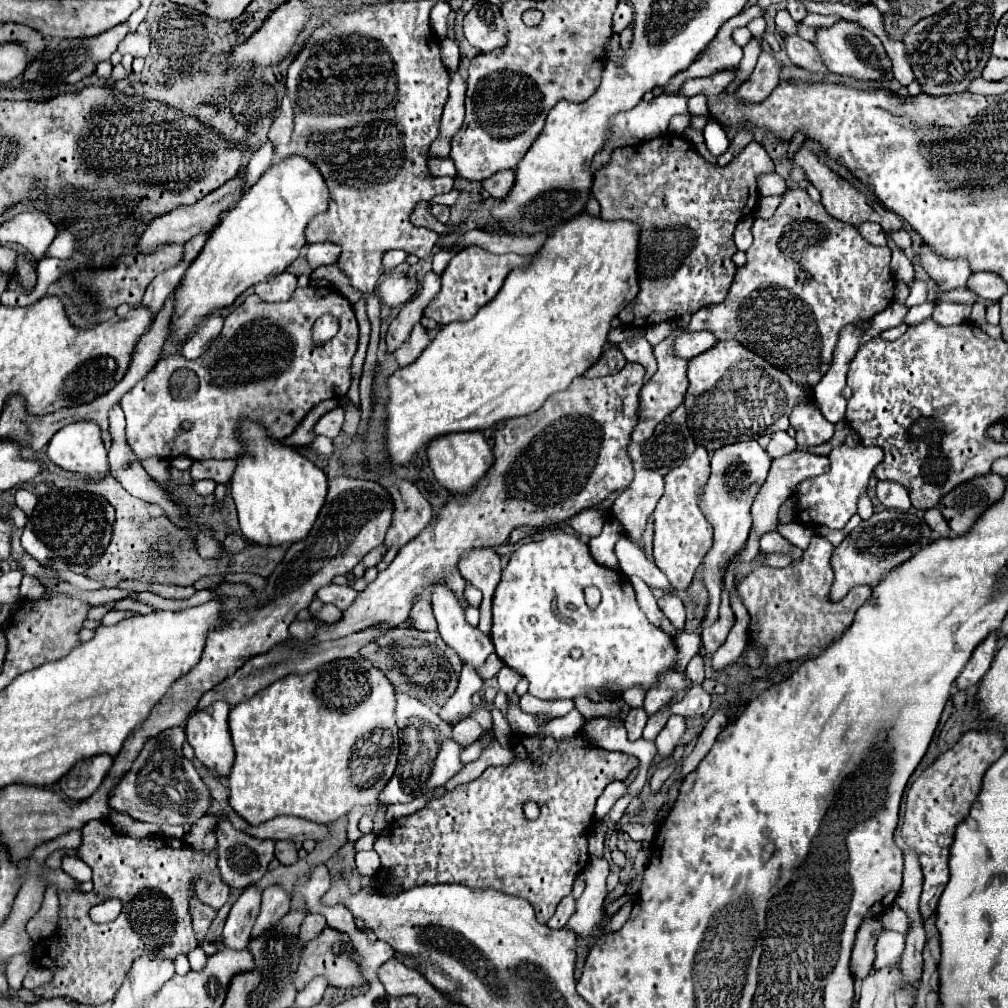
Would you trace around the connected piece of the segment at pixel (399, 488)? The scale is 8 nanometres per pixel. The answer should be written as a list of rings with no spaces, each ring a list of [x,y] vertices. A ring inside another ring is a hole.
[[[384,477],[378,479],[394,499],[394,523],[390,525],[384,545],[390,547],[404,547],[408,541],[418,537],[434,519],[430,503],[422,497],[416,485],[396,479]]]

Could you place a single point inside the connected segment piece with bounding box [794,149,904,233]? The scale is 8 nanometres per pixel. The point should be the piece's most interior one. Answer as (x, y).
(841, 200)

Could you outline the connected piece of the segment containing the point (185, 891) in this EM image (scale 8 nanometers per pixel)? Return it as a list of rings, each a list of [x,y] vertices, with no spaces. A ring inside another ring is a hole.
[[[98,819],[98,821],[90,821],[90,823],[84,825],[84,829],[82,829],[82,847],[78,849],[78,853],[80,853],[82,861],[88,863],[90,869],[92,869],[92,873],[94,873],[94,877],[92,877],[94,889],[92,889],[90,893],[60,893],[60,895],[58,895],[58,897],[60,897],[60,921],[58,921],[58,931],[54,933],[54,935],[58,935],[58,937],[56,937],[54,943],[50,945],[48,957],[42,957],[42,961],[40,961],[42,967],[48,967],[50,971],[54,971],[54,977],[52,977],[50,983],[46,983],[46,985],[42,985],[42,987],[38,987],[38,989],[32,991],[32,993],[34,993],[36,997],[40,997],[40,999],[42,999],[42,997],[46,997],[46,999],[48,999],[48,997],[70,997],[70,999],[76,999],[78,1003],[92,1003],[92,1005],[94,1005],[94,1003],[112,1001],[114,995],[116,995],[116,991],[118,991],[118,987],[122,987],[122,983],[124,983],[124,979],[126,979],[126,975],[128,975],[128,971],[130,971],[130,967],[132,967],[132,963],[134,963],[136,957],[140,957],[140,955],[154,955],[154,951],[158,951],[158,953],[166,953],[168,959],[176,959],[178,955],[188,955],[192,949],[198,947],[198,941],[196,941],[194,931],[192,931],[192,919],[190,919],[190,915],[188,915],[190,879],[192,879],[192,877],[198,879],[198,883],[196,883],[196,885],[198,885],[198,887],[196,887],[196,897],[202,899],[204,903],[208,903],[208,905],[210,905],[212,909],[216,909],[216,911],[228,901],[228,895],[230,895],[230,887],[220,879],[220,873],[218,873],[218,867],[216,867],[216,853],[214,853],[214,851],[210,851],[210,853],[194,851],[194,849],[190,849],[184,841],[178,841],[178,839],[170,839],[170,837],[144,837],[144,839],[134,839],[134,837],[130,837],[130,835],[116,833],[114,827],[112,827],[108,821]],[[112,897],[116,897],[116,899],[122,901],[122,913],[120,913],[114,921],[110,921],[110,923],[104,923],[104,925],[92,923],[88,911],[90,911],[94,905],[104,903],[104,901],[108,901],[108,899],[112,899]]]

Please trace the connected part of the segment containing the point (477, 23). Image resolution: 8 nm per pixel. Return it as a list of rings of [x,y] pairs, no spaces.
[[[478,1],[464,17],[464,37],[482,53],[502,47],[506,37],[500,9],[488,1]]]

